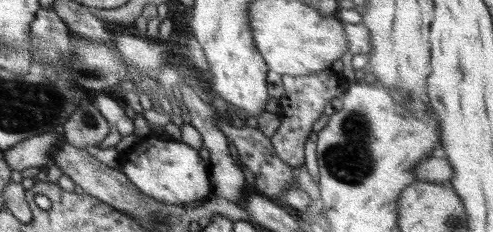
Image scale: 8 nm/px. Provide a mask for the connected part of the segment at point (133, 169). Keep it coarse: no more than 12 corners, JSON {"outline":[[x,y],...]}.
{"outline":[[147,136],[121,170],[145,195],[192,206],[213,193],[209,161]]}

